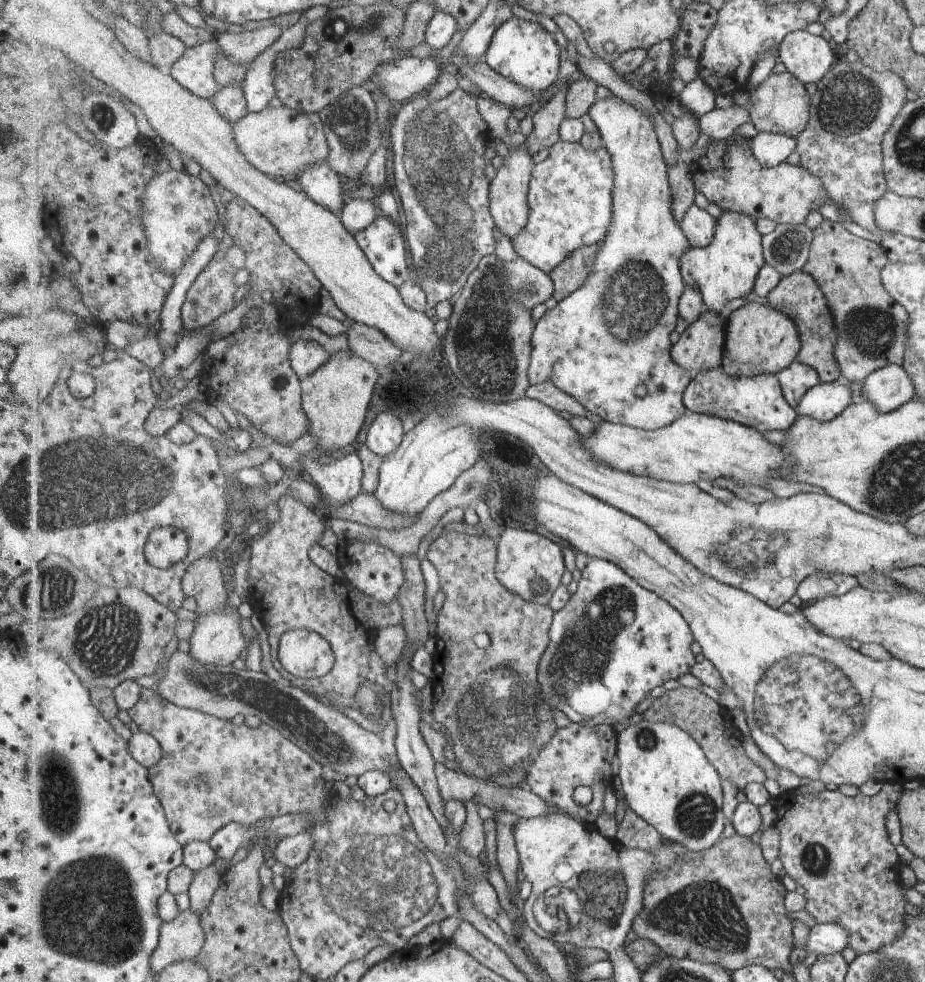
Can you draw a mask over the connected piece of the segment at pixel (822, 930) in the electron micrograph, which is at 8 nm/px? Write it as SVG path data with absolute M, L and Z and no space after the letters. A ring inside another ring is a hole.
M818 923L810 929L805 952L819 955L832 955L843 952L850 946L850 932L848 928L837 923Z

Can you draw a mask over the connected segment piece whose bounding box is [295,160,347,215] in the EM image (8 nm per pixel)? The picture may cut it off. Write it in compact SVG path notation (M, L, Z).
M318 163L307 167L295 178L303 192L317 204L341 215L347 203L344 188L341 188L339 175L330 167L330 164Z

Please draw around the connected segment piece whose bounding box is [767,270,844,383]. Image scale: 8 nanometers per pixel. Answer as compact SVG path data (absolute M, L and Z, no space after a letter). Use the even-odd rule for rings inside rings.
M803 270L783 277L779 286L768 296L767 301L772 307L785 311L796 322L802 340L797 360L817 369L823 383L835 383L837 380L844 379L840 362L835 354L837 333L834 314L828 296L816 278Z

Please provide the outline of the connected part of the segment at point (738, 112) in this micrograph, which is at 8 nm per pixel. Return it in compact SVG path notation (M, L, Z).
M718 106L697 119L699 129L711 138L730 137L738 126L751 121L748 109L730 106L724 109Z

